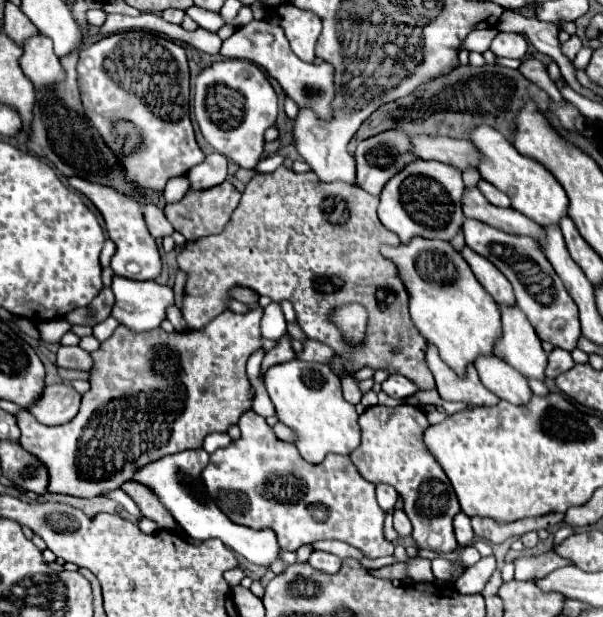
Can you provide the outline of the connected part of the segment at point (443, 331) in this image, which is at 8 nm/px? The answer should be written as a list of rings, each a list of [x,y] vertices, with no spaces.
[[[415,237],[407,245],[383,247],[381,253],[399,267],[409,293],[409,313],[415,327],[427,343],[439,349],[441,359],[459,377],[465,375],[467,365],[475,363],[477,357],[493,355],[495,343],[499,343],[503,335],[499,305],[483,291],[483,285],[475,279],[469,263],[451,247],[451,243]]]

